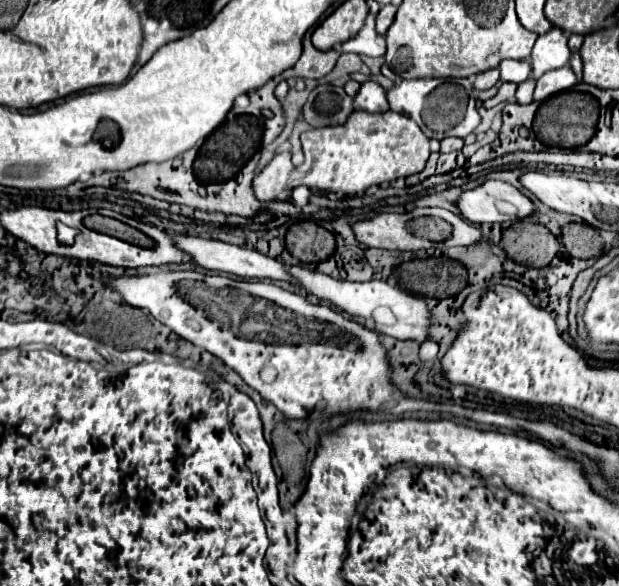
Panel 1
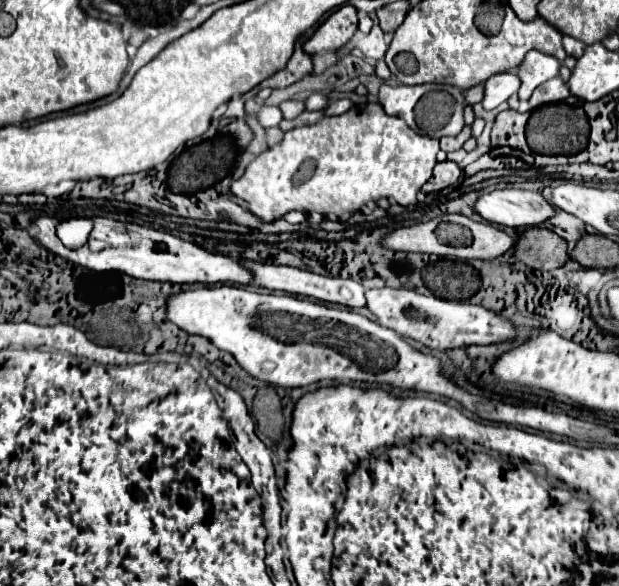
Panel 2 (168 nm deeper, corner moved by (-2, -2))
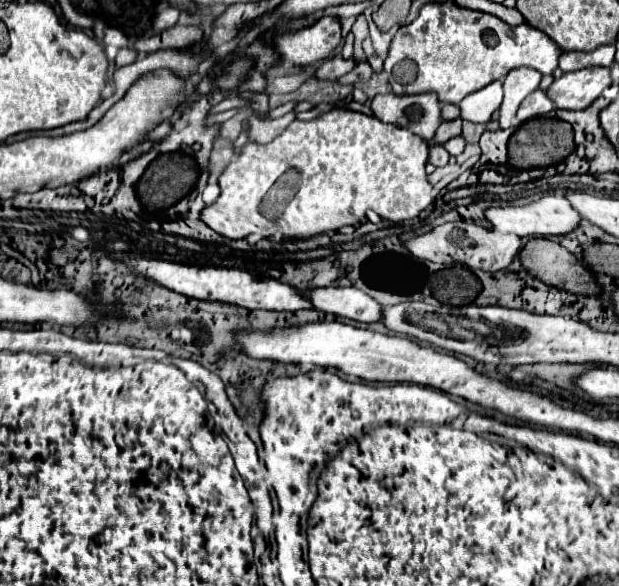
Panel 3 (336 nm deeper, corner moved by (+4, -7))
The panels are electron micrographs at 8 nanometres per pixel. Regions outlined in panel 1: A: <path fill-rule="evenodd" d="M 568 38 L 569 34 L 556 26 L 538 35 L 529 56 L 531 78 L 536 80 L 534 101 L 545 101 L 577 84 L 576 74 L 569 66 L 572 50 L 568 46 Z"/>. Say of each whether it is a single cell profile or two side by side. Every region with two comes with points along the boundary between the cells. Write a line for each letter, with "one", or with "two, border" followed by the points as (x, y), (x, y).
A: two, border (568, 65), (546, 71), (537, 81)

